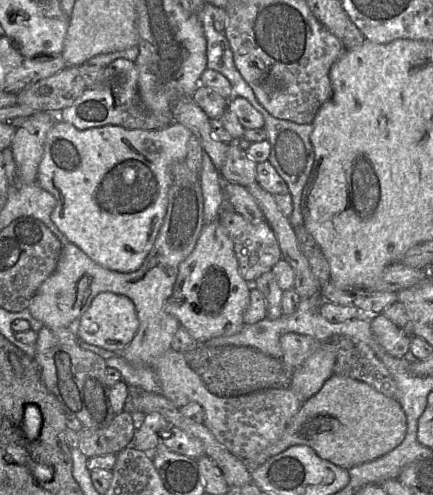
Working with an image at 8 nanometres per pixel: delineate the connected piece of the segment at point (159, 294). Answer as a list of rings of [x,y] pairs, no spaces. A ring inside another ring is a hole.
[[[185,161],[172,165],[167,197],[163,223],[153,247],[138,270],[121,273],[106,269],[96,264],[78,246],[68,242],[62,246],[55,271],[42,283],[31,300],[28,307],[31,315],[43,326],[70,328],[99,293],[112,292],[127,296],[135,305],[139,327],[133,340],[119,354],[132,364],[152,366],[158,357],[171,348],[174,335],[179,329],[179,321],[166,312],[165,304],[173,292],[178,266],[193,251],[204,226],[199,174],[191,171]]]

